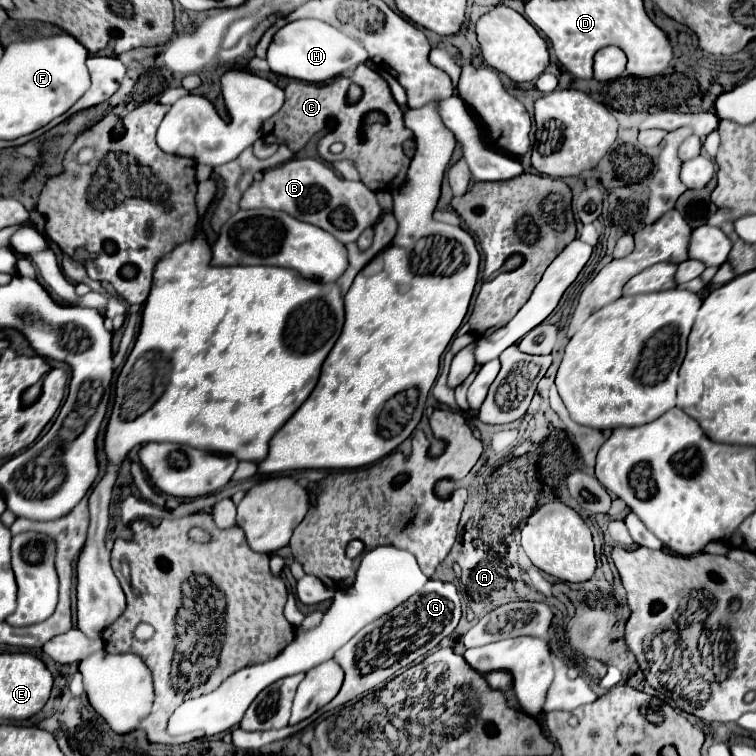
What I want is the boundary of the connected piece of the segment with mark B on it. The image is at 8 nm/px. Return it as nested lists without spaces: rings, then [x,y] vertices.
[[[290,159],[278,167],[264,171],[260,181],[254,181],[240,199],[240,209],[274,209],[284,211],[300,221],[316,225],[338,241],[352,243],[364,229],[374,227],[382,215],[376,193],[362,181],[348,181],[336,175],[336,171],[316,159]]]

